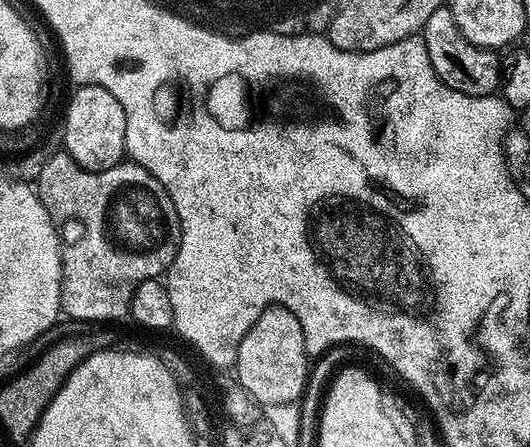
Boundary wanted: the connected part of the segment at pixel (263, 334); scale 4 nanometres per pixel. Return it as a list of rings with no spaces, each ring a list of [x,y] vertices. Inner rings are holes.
[[[267,306],[248,328],[238,345],[236,377],[253,401],[264,405],[282,404],[290,398],[301,399],[308,375],[308,355],[304,328],[288,308]]]

